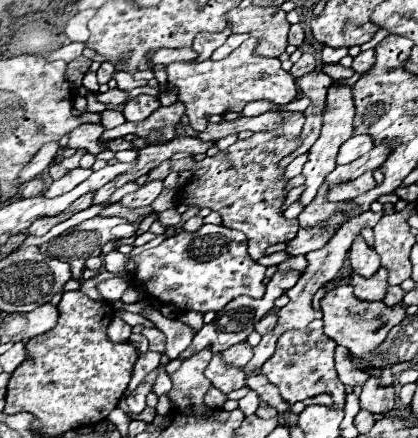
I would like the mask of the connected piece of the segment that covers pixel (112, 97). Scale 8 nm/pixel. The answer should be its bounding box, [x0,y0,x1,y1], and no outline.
[97,88,127,106]

